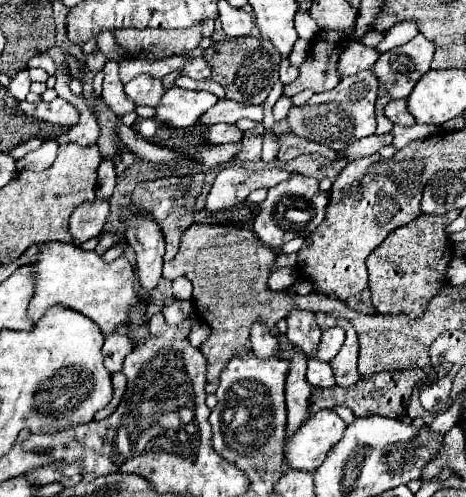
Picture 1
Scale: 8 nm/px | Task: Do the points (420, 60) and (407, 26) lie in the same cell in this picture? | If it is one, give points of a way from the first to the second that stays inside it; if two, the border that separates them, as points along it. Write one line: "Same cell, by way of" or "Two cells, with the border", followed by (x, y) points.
Two cells, with the border (381, 53), (390, 51), (390, 49), (394, 49), (394, 47), (405, 45), (406, 43), (408, 43), (408, 41), (414, 39), (414, 37), (419, 32)

